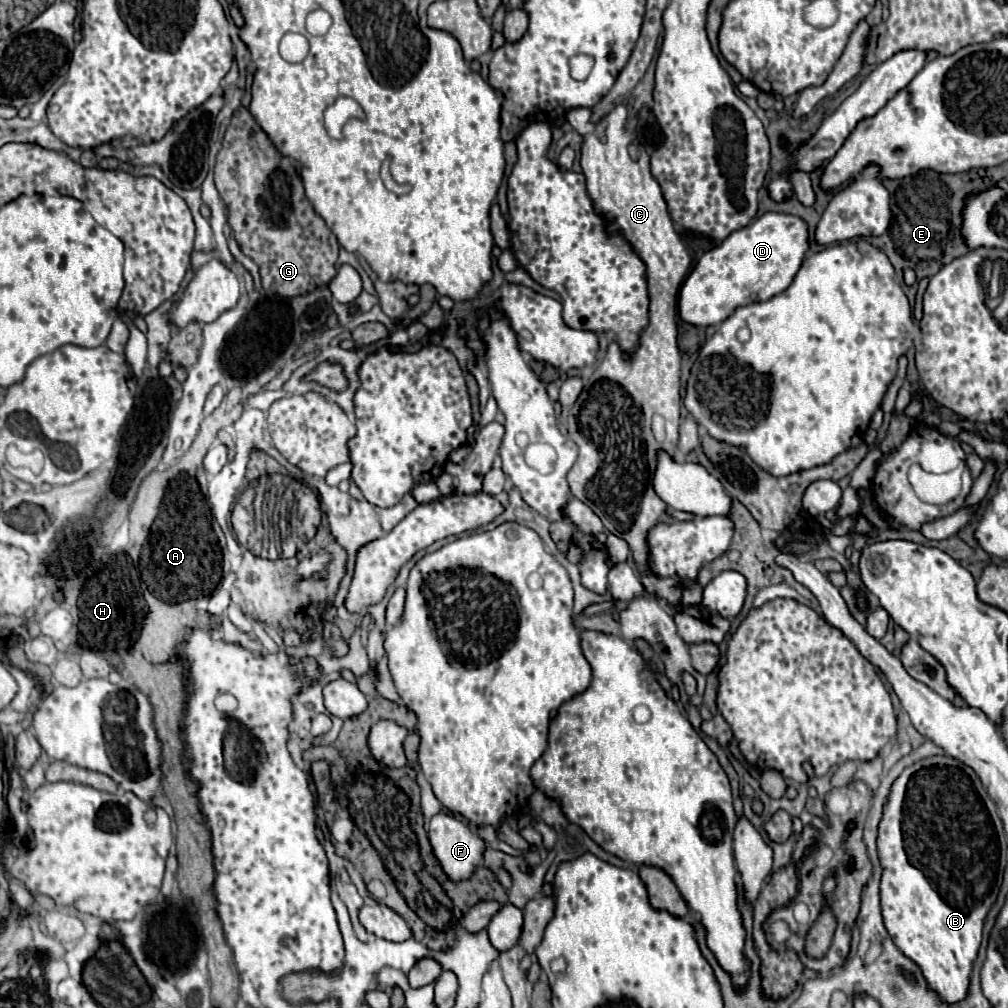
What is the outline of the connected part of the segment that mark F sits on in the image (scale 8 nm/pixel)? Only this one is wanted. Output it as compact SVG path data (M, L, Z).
M437 813L429 821L429 841L449 879L461 881L473 875L481 863L485 843L459 817Z

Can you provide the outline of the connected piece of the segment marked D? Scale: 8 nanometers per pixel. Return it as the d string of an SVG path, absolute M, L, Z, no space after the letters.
M765 213L699 259L679 293L681 319L695 327L709 327L725 321L741 305L779 295L795 279L807 251L809 231L803 219L785 213Z

